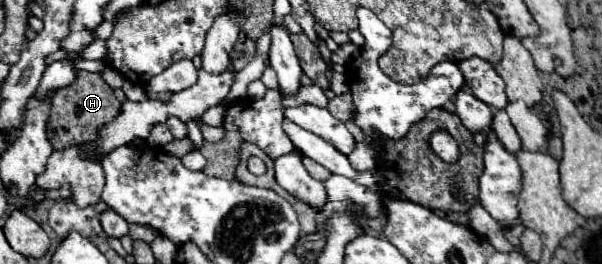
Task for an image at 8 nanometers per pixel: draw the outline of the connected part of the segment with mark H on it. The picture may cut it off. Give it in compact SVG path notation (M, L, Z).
M79 71L75 73L75 81L67 87L61 87L51 101L51 111L49 111L49 121L47 121L47 137L53 145L55 151L69 149L73 145L79 145L87 139L95 137L95 131L99 125L105 121L111 121L117 115L117 109L121 103L115 99L113 89L105 85L99 73L89 73L89 71Z

